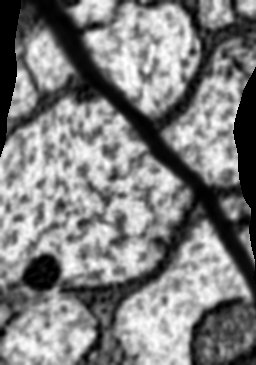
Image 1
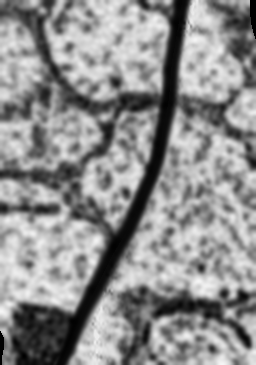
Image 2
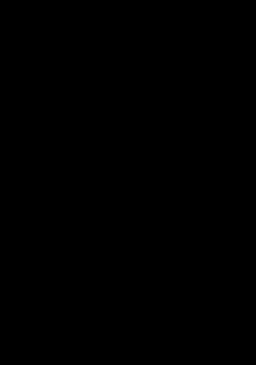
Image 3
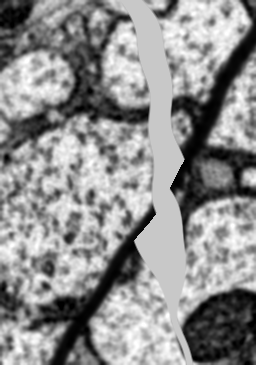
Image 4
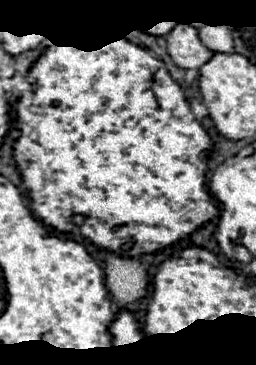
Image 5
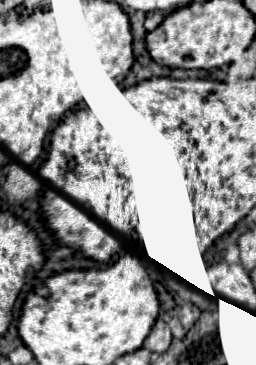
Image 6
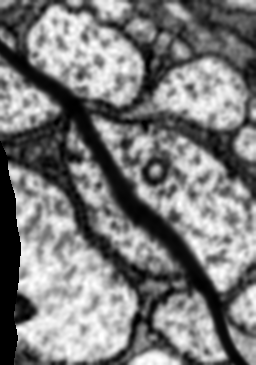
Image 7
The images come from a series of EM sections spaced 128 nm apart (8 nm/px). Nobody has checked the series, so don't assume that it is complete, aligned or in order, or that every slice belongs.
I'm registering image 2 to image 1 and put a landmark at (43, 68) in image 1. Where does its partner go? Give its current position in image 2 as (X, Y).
(221, 86)

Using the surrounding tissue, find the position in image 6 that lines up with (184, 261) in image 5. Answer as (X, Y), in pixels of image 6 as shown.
(32, 240)

